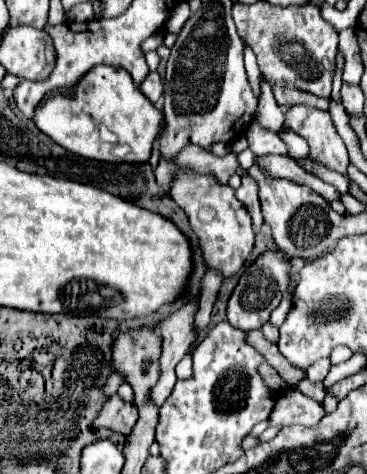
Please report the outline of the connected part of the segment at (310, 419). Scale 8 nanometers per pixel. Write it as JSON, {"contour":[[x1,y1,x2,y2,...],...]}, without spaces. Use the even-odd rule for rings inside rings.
{"contour":[[288,390,276,398,276,404,268,416,268,424,276,428,284,426,314,426,322,420,324,408,320,402,296,392]]}

